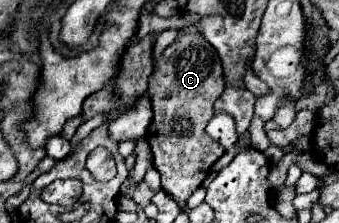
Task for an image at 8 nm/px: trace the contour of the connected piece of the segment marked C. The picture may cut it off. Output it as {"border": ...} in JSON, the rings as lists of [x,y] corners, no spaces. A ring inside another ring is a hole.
{"border":[[[198,32],[178,36],[156,60],[156,70],[152,72],[150,84],[148,84],[154,118],[152,118],[152,124],[148,126],[146,136],[148,136],[150,150],[152,150],[154,168],[160,172],[162,190],[166,190],[170,196],[174,196],[178,206],[182,206],[194,194],[194,190],[208,176],[212,164],[224,154],[224,148],[220,148],[220,144],[216,144],[204,130],[206,124],[214,116],[214,102],[216,102],[216,98],[220,98],[222,92],[224,92],[224,78],[222,78],[220,56],[212,48],[212,44],[208,44],[202,38],[202,34],[198,34]]]}

